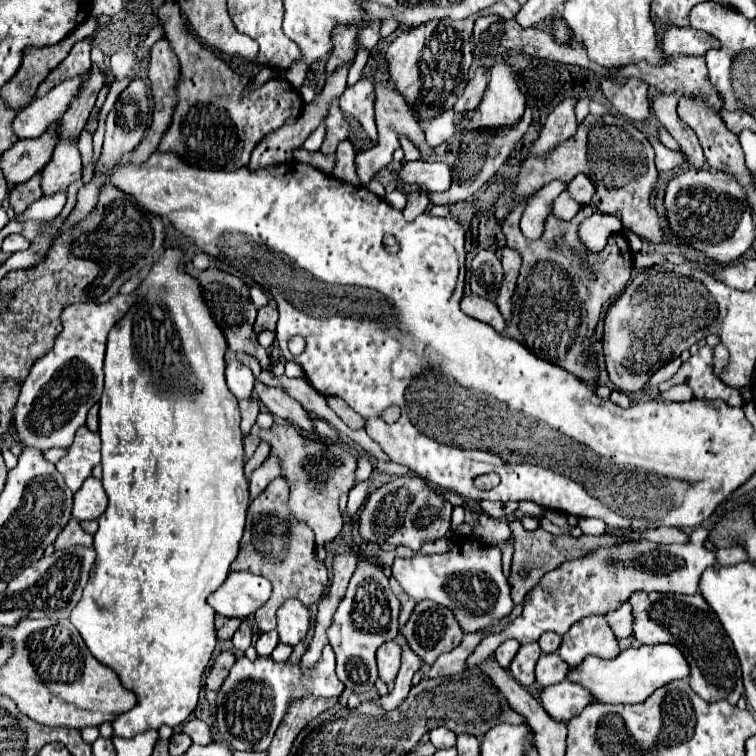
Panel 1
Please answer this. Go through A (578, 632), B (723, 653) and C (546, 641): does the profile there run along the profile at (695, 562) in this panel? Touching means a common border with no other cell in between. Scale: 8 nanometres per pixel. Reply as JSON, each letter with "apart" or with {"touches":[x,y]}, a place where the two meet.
{"A":{"touches":[581,619]},"B":{"touches":[661,592]},"C":{"touches":[549,631]}}

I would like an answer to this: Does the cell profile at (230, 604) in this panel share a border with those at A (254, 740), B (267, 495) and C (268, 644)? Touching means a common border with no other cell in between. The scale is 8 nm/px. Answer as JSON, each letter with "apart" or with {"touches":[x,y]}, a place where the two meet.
{"A":"apart","B":{"touches":[261,576]},"C":"apart"}

